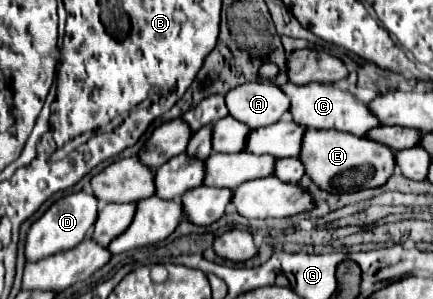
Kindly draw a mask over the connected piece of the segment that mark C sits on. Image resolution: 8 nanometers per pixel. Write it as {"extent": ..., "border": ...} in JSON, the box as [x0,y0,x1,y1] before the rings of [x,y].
{"extent":[282,82,380,136],"border":[[[292,82],[284,84],[282,90],[290,96],[290,114],[296,124],[304,128],[324,128],[324,130],[344,130],[356,136],[366,136],[372,128],[380,126],[378,118],[368,110],[368,104],[360,102],[352,92],[340,90],[332,84],[306,84],[306,86],[296,86]]]}

